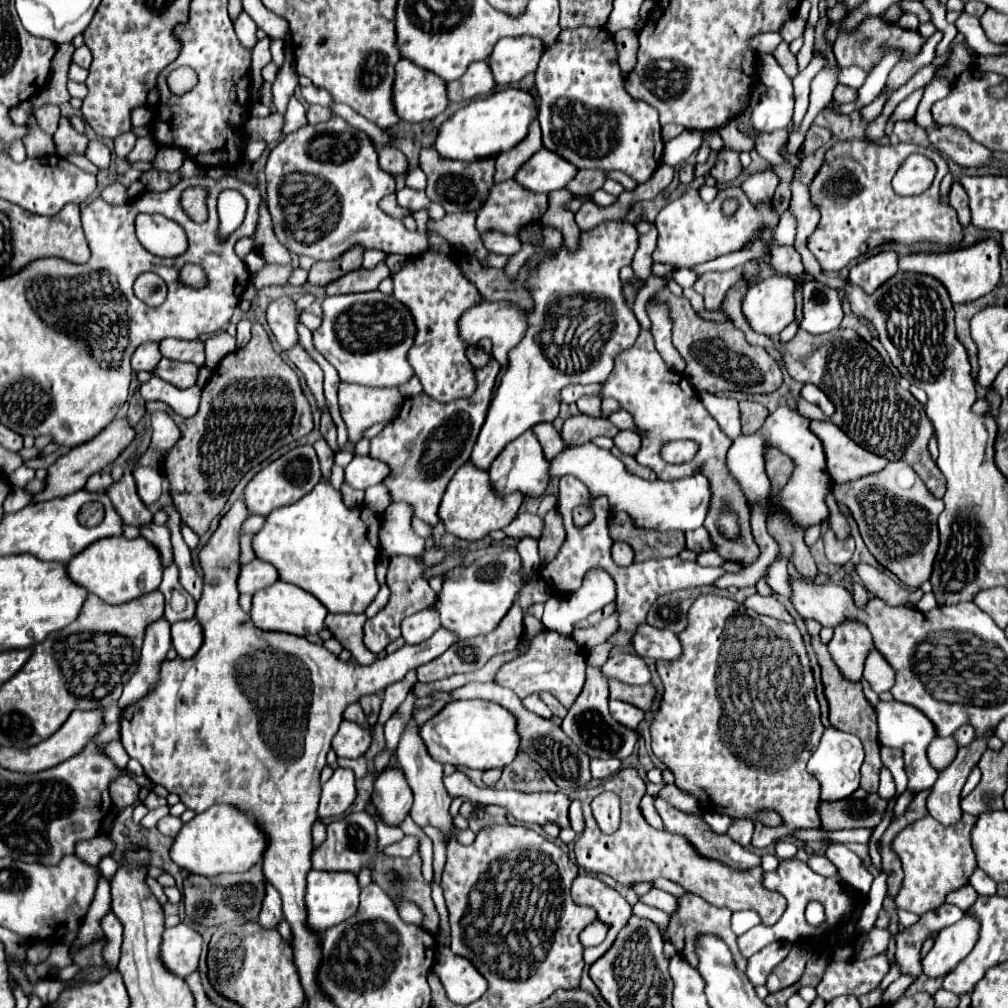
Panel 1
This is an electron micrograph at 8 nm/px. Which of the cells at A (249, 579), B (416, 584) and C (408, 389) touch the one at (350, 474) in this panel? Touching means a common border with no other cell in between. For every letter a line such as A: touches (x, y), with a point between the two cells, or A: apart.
A: apart
B: apart
C: apart

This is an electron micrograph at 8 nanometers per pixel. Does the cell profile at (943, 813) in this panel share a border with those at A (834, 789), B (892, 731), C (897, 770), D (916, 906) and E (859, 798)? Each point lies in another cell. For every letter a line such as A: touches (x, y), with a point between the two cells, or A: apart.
A: apart
B: touches (936, 779)
C: apart
D: touches (944, 824)
E: apart

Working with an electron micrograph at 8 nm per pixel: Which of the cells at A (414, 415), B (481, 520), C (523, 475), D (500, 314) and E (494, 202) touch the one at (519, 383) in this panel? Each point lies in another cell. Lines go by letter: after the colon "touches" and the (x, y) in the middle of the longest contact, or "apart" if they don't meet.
A: touches (482, 424)
B: touches (477, 466)
C: touches (506, 444)
D: touches (520, 340)
E: touches (526, 224)

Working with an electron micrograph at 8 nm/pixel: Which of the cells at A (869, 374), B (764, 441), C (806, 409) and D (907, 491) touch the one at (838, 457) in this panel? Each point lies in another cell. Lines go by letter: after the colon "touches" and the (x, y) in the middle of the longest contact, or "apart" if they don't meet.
A: touches (856, 442)
B: touches (822, 449)
C: touches (819, 419)
D: touches (860, 476)

